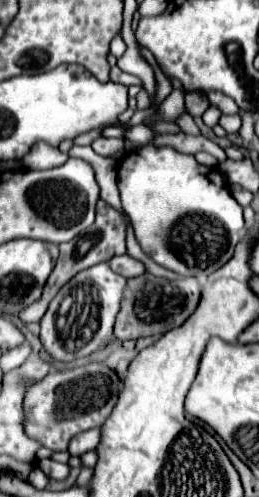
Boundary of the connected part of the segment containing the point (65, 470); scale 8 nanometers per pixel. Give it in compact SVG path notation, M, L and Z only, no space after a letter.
M41 460L39 468L45 472L49 480L65 480L69 476L69 466L55 460Z

